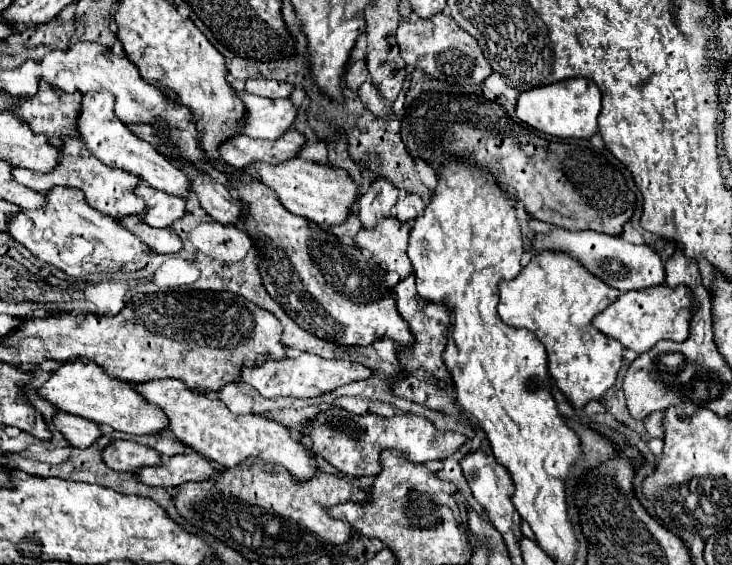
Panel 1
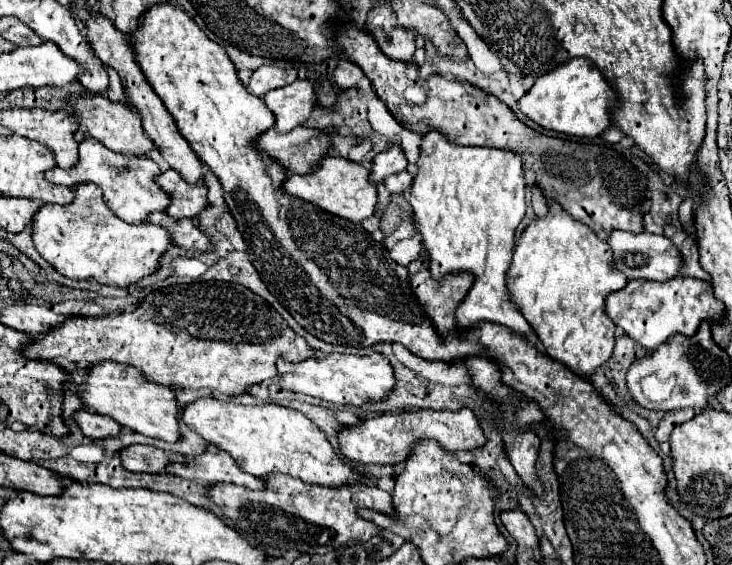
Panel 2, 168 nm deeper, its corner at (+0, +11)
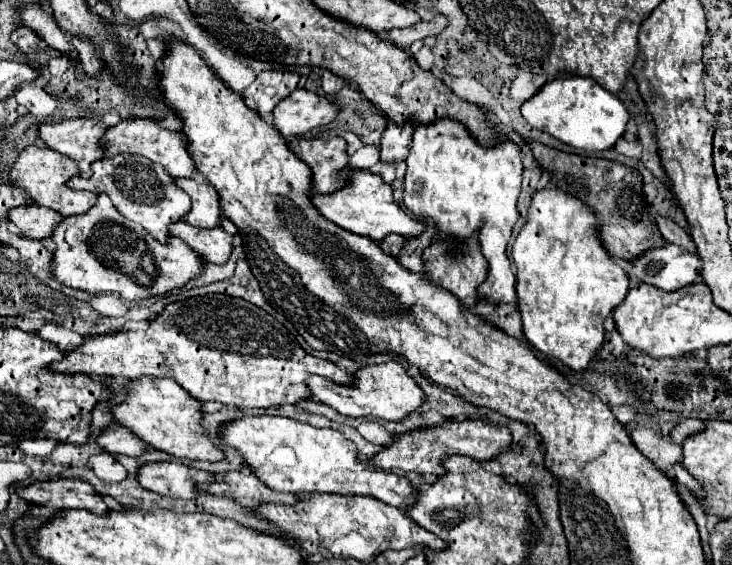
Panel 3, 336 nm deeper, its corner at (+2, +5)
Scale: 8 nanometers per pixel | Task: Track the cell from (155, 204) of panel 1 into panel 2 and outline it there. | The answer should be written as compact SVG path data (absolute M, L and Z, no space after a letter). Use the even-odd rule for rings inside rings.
M166 170L156 180L164 192L170 194L172 204L168 206L168 214L172 218L196 218L208 206L208 188L200 180L196 184L186 182L176 170Z

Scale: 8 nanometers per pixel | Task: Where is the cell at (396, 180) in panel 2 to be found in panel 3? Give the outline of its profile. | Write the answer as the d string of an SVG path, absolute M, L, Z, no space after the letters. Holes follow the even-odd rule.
M378 162L370 168L372 174L378 174L386 184L392 184L396 180L396 168L394 164L384 164L384 162Z

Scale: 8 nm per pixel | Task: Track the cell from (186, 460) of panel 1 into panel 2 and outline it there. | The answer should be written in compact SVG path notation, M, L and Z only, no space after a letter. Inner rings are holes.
M206 450L202 456L188 460L186 464L170 464L168 468L170 474L186 478L186 480L194 480L198 484L204 486L212 486L218 482L230 482L230 484L238 484L250 490L262 490L264 488L264 480L250 476L248 472L244 472L230 454L226 454L224 450Z

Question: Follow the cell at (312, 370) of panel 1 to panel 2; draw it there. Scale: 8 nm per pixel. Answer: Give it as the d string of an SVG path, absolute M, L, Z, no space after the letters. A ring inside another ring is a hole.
M330 354L326 358L308 358L298 364L288 364L284 360L278 360L278 378L282 388L304 392L308 396L316 396L328 402L346 404L360 408L364 404L382 402L388 398L388 394L394 390L394 368L390 366L390 360L382 354L370 354L370 356L346 356L346 354Z

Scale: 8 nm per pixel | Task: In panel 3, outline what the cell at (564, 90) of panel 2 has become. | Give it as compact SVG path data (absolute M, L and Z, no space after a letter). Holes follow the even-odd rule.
M570 76L546 82L538 94L522 104L522 116L528 124L580 150L606 150L616 144L628 124L626 106L590 76Z

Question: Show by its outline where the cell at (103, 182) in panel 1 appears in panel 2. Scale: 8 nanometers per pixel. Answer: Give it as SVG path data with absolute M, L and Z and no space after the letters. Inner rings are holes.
M84 140L80 144L80 162L70 168L54 168L46 172L46 180L62 186L76 186L82 182L94 182L104 190L104 202L126 222L142 224L152 212L164 212L170 206L170 196L156 184L156 176L162 174L158 164L146 156L126 156L106 150L98 140Z

